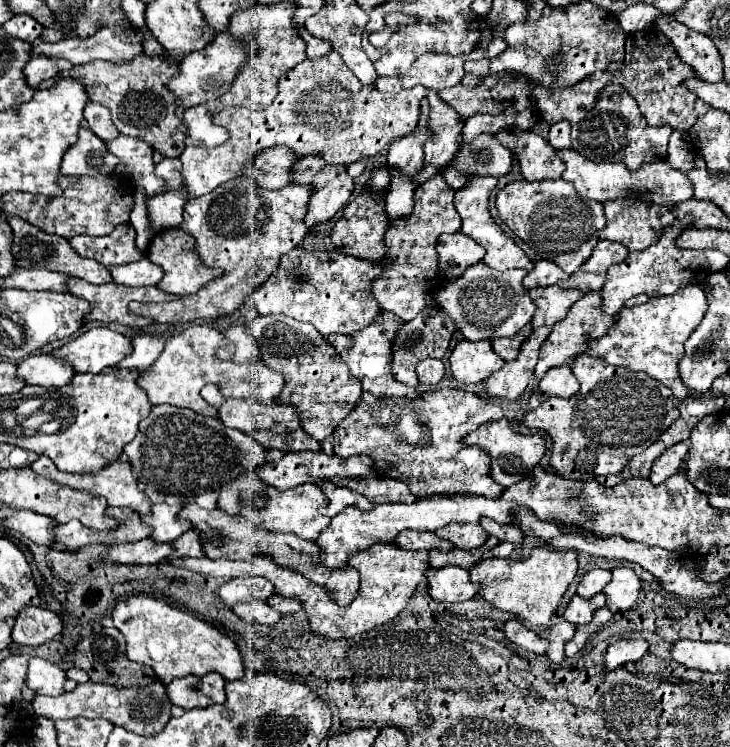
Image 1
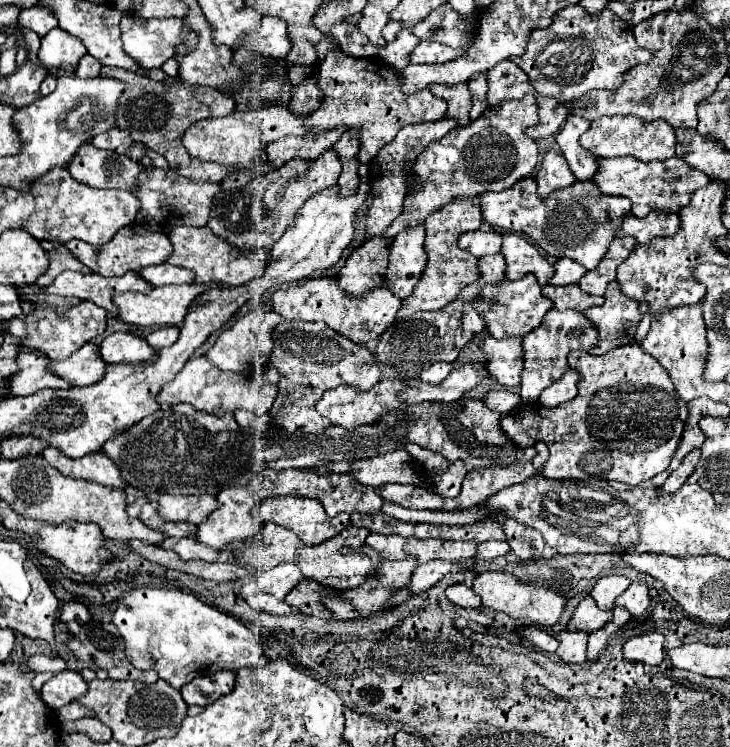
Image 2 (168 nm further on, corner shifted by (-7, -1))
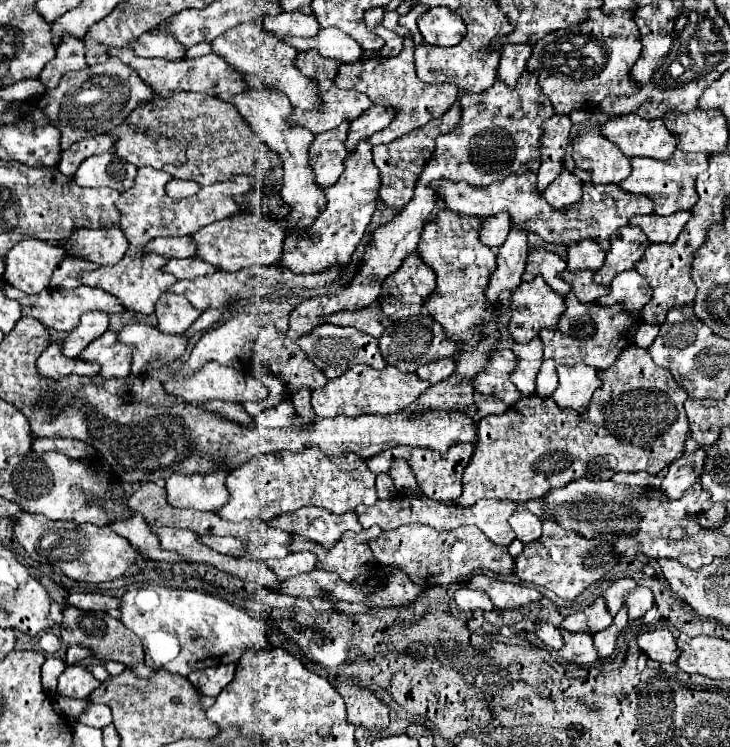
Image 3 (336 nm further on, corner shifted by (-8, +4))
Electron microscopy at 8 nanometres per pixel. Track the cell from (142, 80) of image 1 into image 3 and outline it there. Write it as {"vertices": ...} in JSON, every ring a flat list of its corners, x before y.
{"vertices":[[176,93,168,99,154,97,152,103,140,105,126,121,144,129,146,133,176,137,188,145,188,163,184,167,166,171,174,179,208,185,240,173,256,173,262,177,266,171,280,165,280,157,270,151,270,147,252,131,252,127,248,127,248,123,244,123,240,113,218,97,204,93]]}

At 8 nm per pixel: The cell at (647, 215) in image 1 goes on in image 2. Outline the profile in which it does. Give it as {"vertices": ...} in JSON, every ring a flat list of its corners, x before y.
{"vertices":[[649,212,645,218,637,218,627,214,623,218,621,232,623,236,631,236,639,246,649,244,653,238,673,236,679,230,679,216,667,212]]}

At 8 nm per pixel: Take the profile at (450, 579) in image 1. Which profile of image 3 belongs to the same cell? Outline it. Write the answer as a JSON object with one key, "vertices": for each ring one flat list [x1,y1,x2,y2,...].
{"vertices":[[468,585,460,587,456,591,456,597,454,599,456,599,458,607,464,609,464,611,476,611,476,609,492,611,494,609,494,605,492,605,492,601,490,601,488,595,484,595,482,591,472,591]]}

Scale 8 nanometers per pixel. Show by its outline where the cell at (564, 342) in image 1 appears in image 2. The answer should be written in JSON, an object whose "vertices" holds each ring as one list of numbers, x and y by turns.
{"vertices":[[615,280,607,286,605,302,601,306,587,308,587,312,583,314,599,332,599,342,589,350,589,354,607,354,609,350,631,344,635,340,637,324,641,320,637,302,623,296]]}

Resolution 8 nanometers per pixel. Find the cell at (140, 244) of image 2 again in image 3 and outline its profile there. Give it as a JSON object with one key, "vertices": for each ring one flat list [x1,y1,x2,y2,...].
{"vertices":[[156,237,144,247,144,251,160,253,166,259,194,257,196,255,196,243,190,237]]}

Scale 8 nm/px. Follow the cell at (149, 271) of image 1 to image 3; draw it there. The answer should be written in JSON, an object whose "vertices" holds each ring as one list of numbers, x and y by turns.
{"vertices":[[170,259,164,265,166,273,172,273,176,279,194,279,198,275,212,275,218,271,218,267,212,267,210,263,204,263,200,259]]}

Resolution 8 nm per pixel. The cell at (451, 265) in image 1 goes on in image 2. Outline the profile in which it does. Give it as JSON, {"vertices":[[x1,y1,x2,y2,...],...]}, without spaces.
{"vertices":[[475,230,459,236,459,248,471,252,473,256,497,254,501,250,501,236,495,230]]}

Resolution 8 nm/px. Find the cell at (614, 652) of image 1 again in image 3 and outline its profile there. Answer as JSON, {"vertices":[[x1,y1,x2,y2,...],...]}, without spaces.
{"vertices":[[658,629,652,633,644,633,638,637,638,647,658,663,674,663,680,657,680,649,676,647,676,637,668,629]]}

